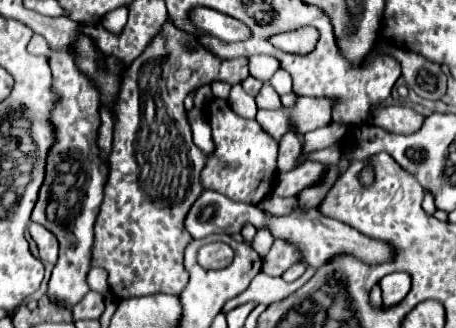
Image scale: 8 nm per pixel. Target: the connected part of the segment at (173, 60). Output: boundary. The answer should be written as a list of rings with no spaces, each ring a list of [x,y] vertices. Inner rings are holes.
[[[167,20],[153,44],[127,68],[115,104],[111,172],[95,222],[93,244],[93,266],[109,272],[107,282],[115,300],[149,294],[179,296],[189,282],[183,252],[193,238],[185,232],[183,220],[203,192],[199,174],[207,156],[191,140],[183,102],[201,84],[241,84],[249,76],[247,64],[247,58],[215,58],[193,36]],[[187,42],[195,48],[189,50]]]

